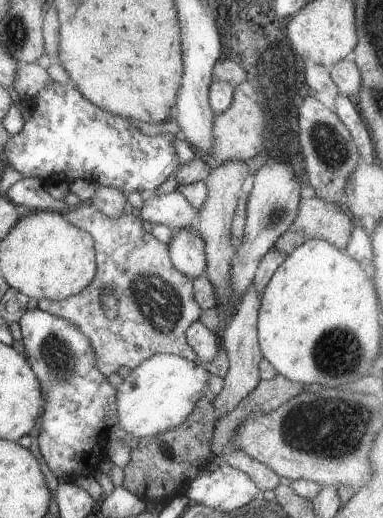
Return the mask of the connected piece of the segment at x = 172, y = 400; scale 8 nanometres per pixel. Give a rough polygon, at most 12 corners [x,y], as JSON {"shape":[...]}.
{"shape":[[159,353],[117,386],[117,423],[143,438],[179,428],[209,371]]}

